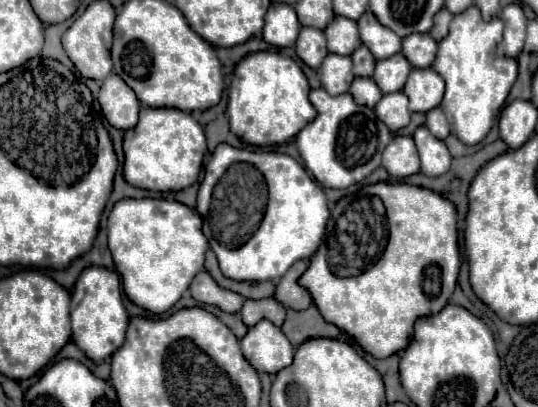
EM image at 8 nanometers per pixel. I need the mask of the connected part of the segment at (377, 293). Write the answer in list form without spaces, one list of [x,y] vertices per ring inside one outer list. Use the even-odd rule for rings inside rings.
[[[376,183],[362,187],[358,193],[336,203],[326,229],[326,239],[310,259],[310,267],[300,277],[300,285],[310,291],[328,323],[334,323],[354,337],[366,353],[384,359],[408,347],[418,317],[434,315],[448,303],[456,287],[458,269],[460,255],[454,205],[446,197],[424,187]]]

